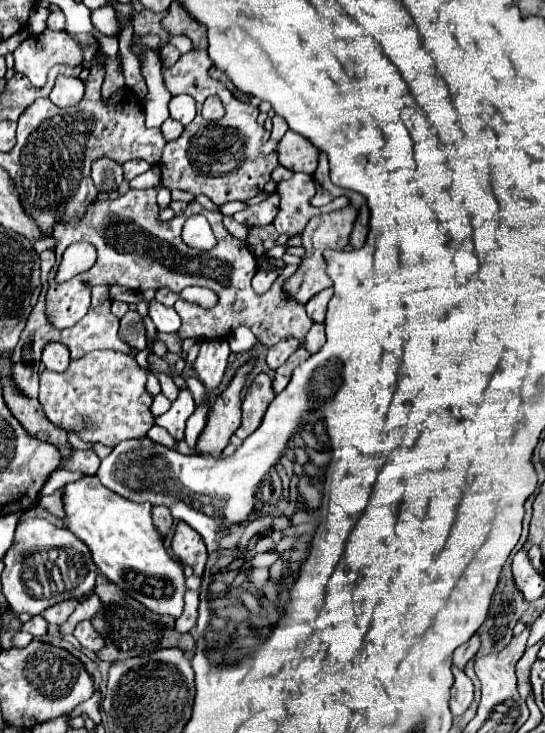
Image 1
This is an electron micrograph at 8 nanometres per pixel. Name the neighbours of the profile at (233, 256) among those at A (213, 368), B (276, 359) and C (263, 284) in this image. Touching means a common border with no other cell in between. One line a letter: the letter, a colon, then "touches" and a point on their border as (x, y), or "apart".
A: touches (214, 337)
B: touches (286, 339)
C: touches (254, 289)

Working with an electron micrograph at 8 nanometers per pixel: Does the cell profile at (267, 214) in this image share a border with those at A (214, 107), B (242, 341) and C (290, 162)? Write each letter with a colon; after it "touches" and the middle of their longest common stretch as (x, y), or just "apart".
A: apart
B: apart
C: apart

